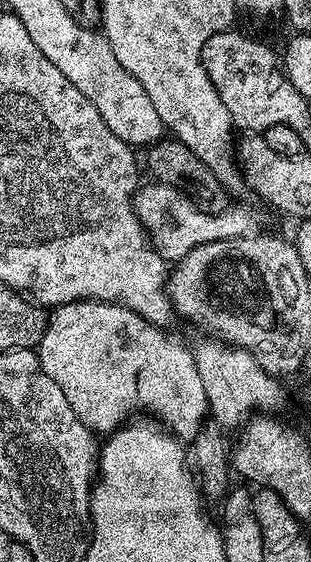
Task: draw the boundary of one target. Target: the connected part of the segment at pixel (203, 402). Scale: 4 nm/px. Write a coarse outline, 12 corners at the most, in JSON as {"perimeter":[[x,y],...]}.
{"perimeter":[[113,301],[48,316],[37,352],[77,419],[144,409],[191,443],[194,352]]}

